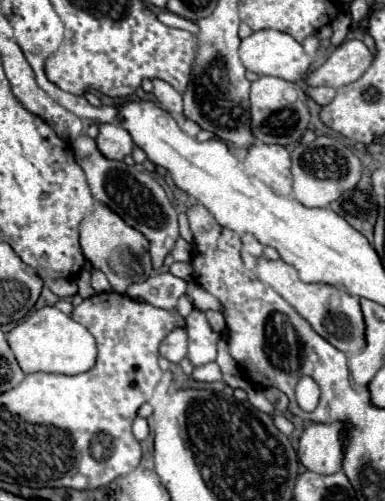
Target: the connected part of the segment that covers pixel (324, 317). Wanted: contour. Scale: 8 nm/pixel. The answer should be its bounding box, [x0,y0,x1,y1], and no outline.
[258,257,364,353]

